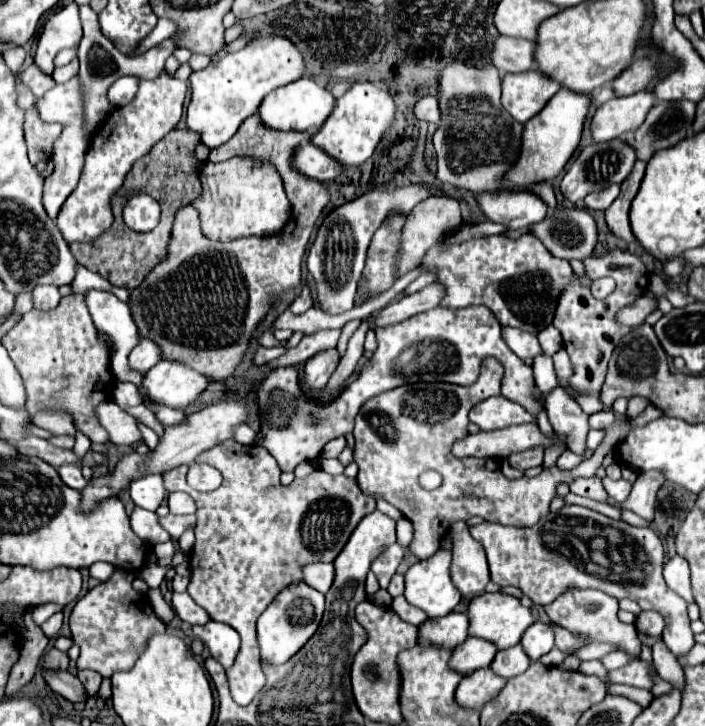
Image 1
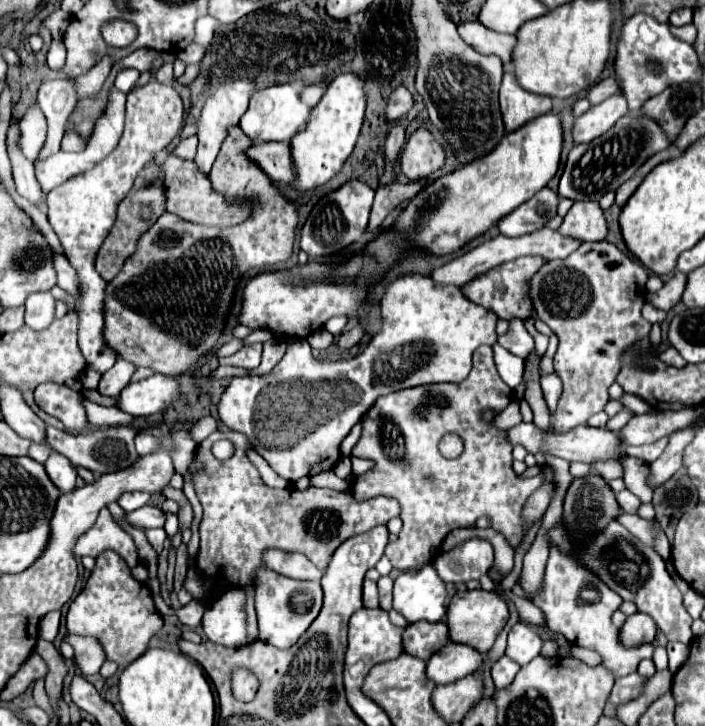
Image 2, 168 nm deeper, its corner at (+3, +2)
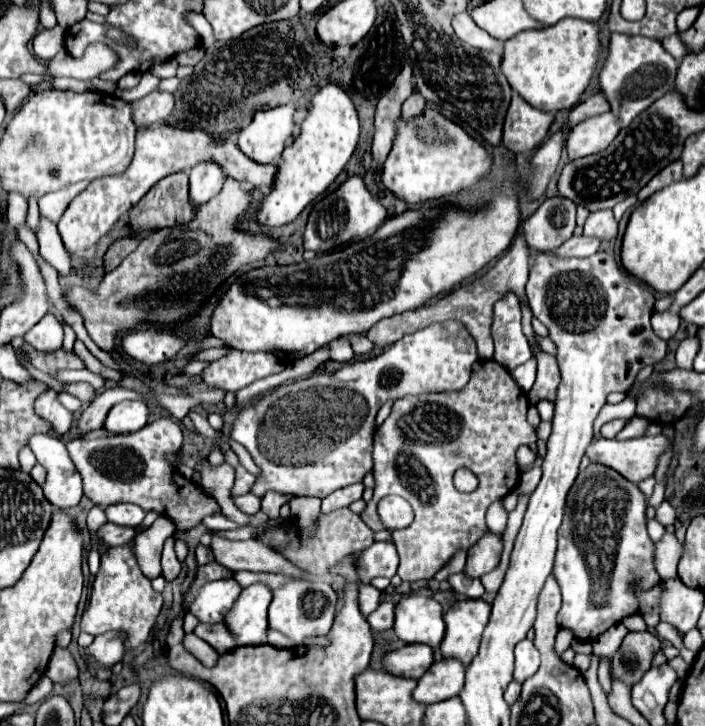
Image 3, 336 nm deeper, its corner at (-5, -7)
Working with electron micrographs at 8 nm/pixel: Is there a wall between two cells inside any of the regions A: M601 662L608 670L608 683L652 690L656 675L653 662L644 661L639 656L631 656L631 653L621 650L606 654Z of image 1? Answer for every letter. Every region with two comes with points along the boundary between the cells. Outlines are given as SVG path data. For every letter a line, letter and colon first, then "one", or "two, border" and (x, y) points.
A: two, border (639, 658), (623, 666), (608, 672)

